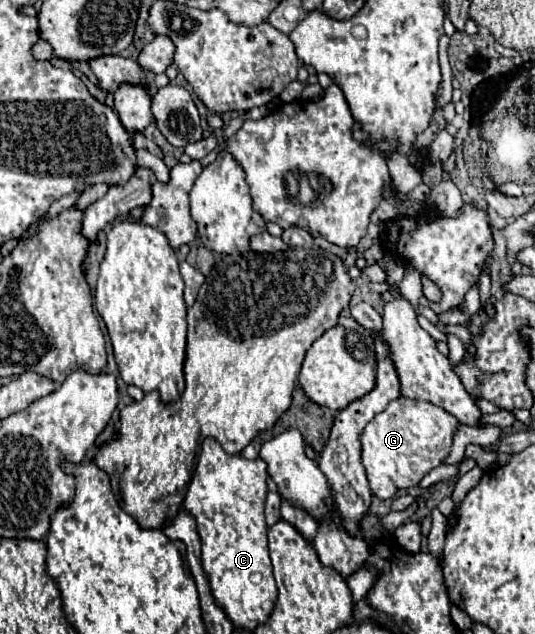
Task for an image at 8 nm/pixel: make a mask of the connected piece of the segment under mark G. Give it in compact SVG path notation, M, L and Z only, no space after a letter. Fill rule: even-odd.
M405 397L389 403L387 409L379 413L361 435L361 457L373 495L379 499L391 499L399 489L419 485L419 481L431 469L445 463L447 455L451 453L451 439L455 429L457 419L433 403Z

